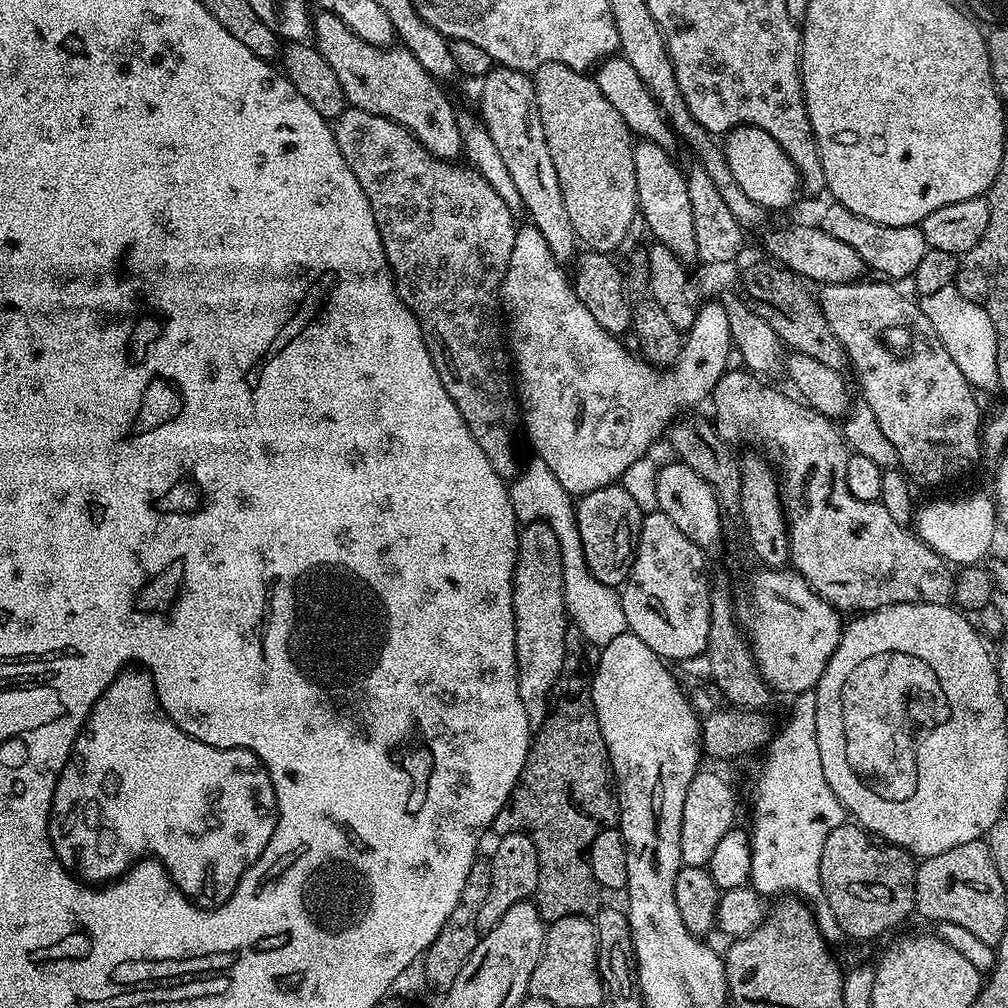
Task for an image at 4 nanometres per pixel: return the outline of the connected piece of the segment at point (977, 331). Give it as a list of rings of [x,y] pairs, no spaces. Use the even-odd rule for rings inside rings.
[[[956,287],[938,290],[935,294],[919,297],[918,303],[922,314],[934,326],[942,346],[950,350],[950,358],[954,358],[958,370],[966,374],[973,389],[984,392],[996,392],[1000,387],[998,382],[998,338],[994,330],[994,322],[990,322],[990,314],[982,310],[970,298],[966,298]]]

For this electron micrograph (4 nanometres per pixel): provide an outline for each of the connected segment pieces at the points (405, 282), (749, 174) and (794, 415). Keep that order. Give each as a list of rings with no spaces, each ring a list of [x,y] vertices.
[[[351,106],[345,110],[337,120],[334,121],[334,131],[338,150],[342,150],[342,158],[346,158],[346,166],[358,178],[366,198],[370,202],[370,210],[374,210],[374,222],[380,231],[384,253],[388,259],[388,265],[392,268],[392,276],[396,279],[396,293],[402,298],[404,305],[416,315],[418,326],[422,330],[422,338],[430,350],[430,358],[434,362],[434,370],[438,370],[438,378],[442,378],[442,386],[446,386],[446,394],[458,406],[458,414],[466,422],[470,434],[478,442],[482,454],[490,458],[490,466],[505,482],[516,479],[517,472],[522,467],[522,460],[516,457],[516,431],[519,433],[522,428],[522,412],[518,407],[518,396],[514,391],[514,376],[510,371],[510,352],[506,347],[506,332],[502,327],[502,301],[500,298],[500,287],[504,285],[506,270],[510,266],[510,250],[514,250],[514,238],[518,227],[517,217],[507,208],[506,203],[498,196],[497,191],[490,186],[490,183],[476,172],[471,166],[459,168],[456,162],[440,160],[430,153],[411,135],[402,125],[387,120],[384,116],[375,116],[369,112],[363,112]]]
[[[751,124],[733,127],[731,131],[728,141],[725,139],[722,147],[730,166],[732,183],[742,186],[742,194],[766,210],[790,207],[800,188],[802,192],[802,173],[786,154],[786,150],[782,150],[782,146],[778,146],[778,142],[770,138],[766,130],[754,128]]]
[[[729,370],[714,386],[710,397],[710,405],[716,411],[714,415],[714,427],[718,435],[725,442],[733,442],[732,440],[741,440],[744,444],[761,444],[768,451],[767,457],[774,461],[775,467],[778,469],[778,483],[784,501],[784,511],[788,517],[788,545],[790,546],[790,564],[795,571],[799,572],[802,578],[806,578],[806,582],[811,586],[812,590],[819,594],[827,604],[839,610],[841,613],[847,614],[863,614],[873,612],[879,608],[886,606],[894,606],[895,604],[947,604],[953,603],[952,591],[956,585],[954,568],[951,568],[943,559],[941,553],[936,552],[930,546],[926,546],[921,542],[920,537],[908,531],[905,525],[899,524],[890,518],[889,511],[879,500],[871,500],[870,502],[862,502],[858,498],[854,498],[854,494],[850,494],[850,486],[846,486],[846,462],[850,455],[850,449],[844,442],[844,438],[839,427],[834,425],[833,417],[824,416],[821,412],[814,411],[807,404],[801,402],[795,395],[787,396],[784,392],[779,392],[776,388],[771,388],[759,375],[753,374],[748,370],[735,372]]]

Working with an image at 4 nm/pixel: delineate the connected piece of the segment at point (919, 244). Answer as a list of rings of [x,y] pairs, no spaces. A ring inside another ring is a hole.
[[[835,202],[829,203],[829,208],[821,214],[818,220],[818,227],[826,234],[838,238],[838,242],[843,242],[845,246],[851,246],[858,256],[862,258],[864,264],[884,278],[891,278],[900,282],[900,279],[910,278],[914,270],[918,270],[918,262],[922,262],[922,254],[926,254],[928,243],[924,237],[923,227],[920,226],[882,226],[878,222],[870,222],[870,218],[862,218],[862,214],[854,214],[854,210],[846,210],[846,206]]]

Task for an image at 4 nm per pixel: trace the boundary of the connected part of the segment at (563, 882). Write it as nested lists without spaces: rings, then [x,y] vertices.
[[[552,720],[552,724],[544,724],[548,727],[548,732],[544,732],[544,736],[534,736],[534,739],[528,750],[528,757],[524,763],[522,774],[518,778],[518,782],[514,786],[514,790],[510,794],[510,798],[502,806],[502,810],[494,818],[491,831],[497,837],[505,836],[511,832],[525,832],[536,847],[538,854],[538,886],[536,887],[536,895],[534,903],[541,914],[541,918],[545,922],[551,922],[558,918],[566,918],[567,916],[587,916],[589,918],[595,917],[596,913],[602,907],[600,895],[602,889],[600,883],[594,878],[594,874],[588,865],[588,848],[594,842],[594,838],[599,834],[603,828],[611,828],[618,820],[618,797],[614,791],[614,780],[610,775],[610,765],[608,762],[608,751],[604,745],[602,736],[596,736],[596,732],[600,727],[596,720]]]

